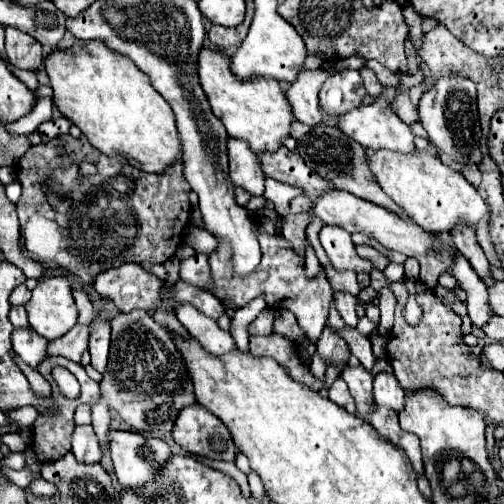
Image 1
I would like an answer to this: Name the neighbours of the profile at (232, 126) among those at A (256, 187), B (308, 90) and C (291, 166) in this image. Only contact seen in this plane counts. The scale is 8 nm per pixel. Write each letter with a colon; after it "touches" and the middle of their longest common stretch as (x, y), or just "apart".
A: touches (244, 141)
B: touches (288, 103)
C: touches (268, 150)

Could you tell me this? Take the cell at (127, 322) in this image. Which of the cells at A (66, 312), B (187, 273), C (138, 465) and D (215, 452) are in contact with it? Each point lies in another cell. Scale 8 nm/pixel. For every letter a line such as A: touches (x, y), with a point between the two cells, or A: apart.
A: apart
B: apart
C: touches (144, 434)
D: touches (178, 414)

